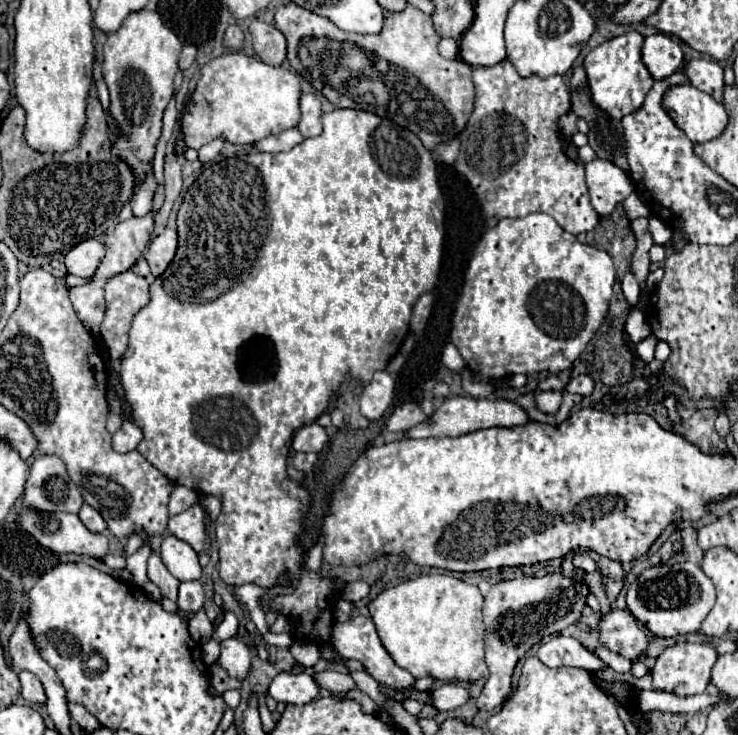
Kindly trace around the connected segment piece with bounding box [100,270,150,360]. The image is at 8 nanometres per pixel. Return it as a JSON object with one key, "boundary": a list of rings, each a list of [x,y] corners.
{"boundary":[[[132,270],[108,280],[108,284],[106,284],[106,318],[100,326],[100,336],[108,348],[110,360],[120,360],[124,356],[126,346],[128,346],[128,330],[130,330],[132,318],[148,302],[150,302],[150,284],[146,278],[134,274]]]}

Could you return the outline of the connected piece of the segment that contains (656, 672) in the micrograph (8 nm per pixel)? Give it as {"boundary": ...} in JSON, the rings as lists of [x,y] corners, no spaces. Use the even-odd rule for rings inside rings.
{"boundary":[[[676,642],[668,646],[658,658],[654,668],[650,670],[652,674],[652,684],[656,690],[670,692],[674,696],[694,696],[702,694],[706,686],[710,684],[710,672],[716,664],[716,650],[710,644],[694,644],[694,642]]]}

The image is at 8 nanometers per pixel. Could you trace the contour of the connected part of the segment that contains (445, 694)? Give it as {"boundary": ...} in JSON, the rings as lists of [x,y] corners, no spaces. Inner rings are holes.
{"boundary":[[[452,682],[432,690],[430,696],[432,696],[432,704],[438,710],[456,710],[468,702],[468,690]]]}

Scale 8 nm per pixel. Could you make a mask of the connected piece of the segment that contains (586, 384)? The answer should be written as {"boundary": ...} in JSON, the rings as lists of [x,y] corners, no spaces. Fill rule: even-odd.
{"boundary":[[[582,374],[582,376],[576,376],[576,378],[572,378],[572,380],[568,382],[566,390],[568,390],[568,392],[572,392],[572,394],[588,396],[588,394],[592,394],[592,390],[594,390],[594,382],[592,382],[592,378],[590,378],[590,376]]]}

